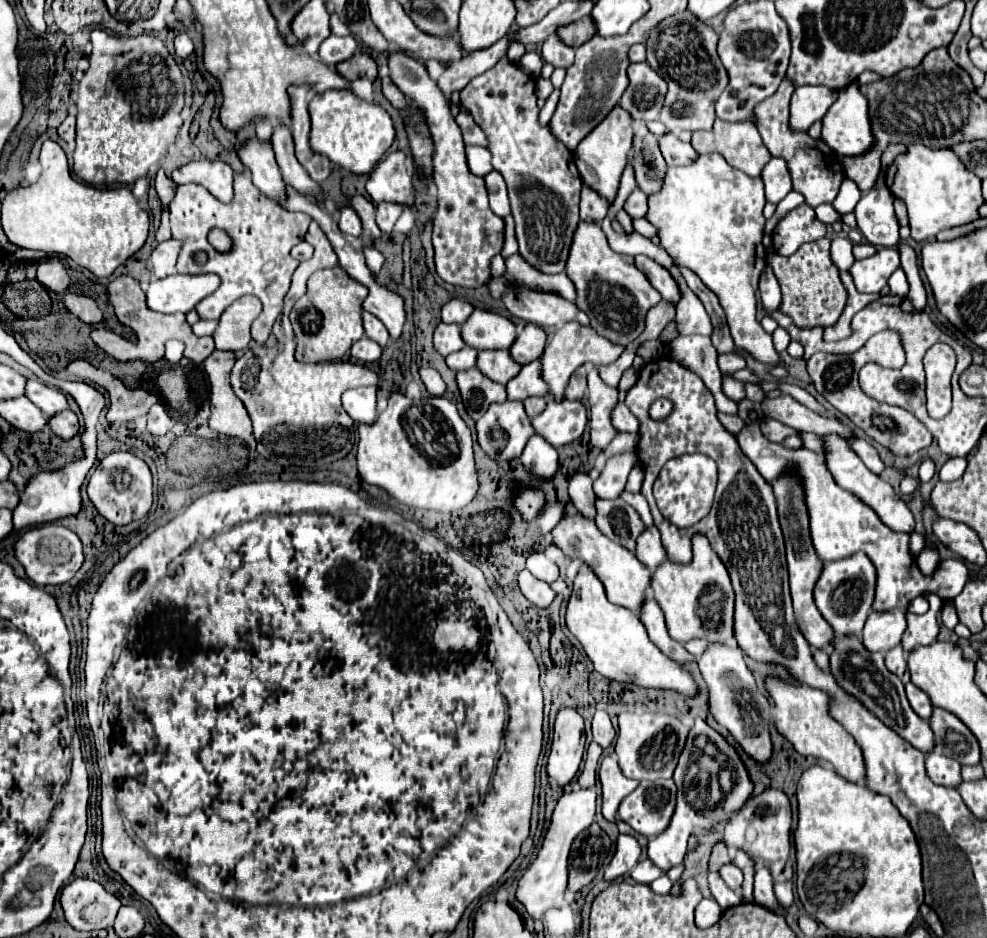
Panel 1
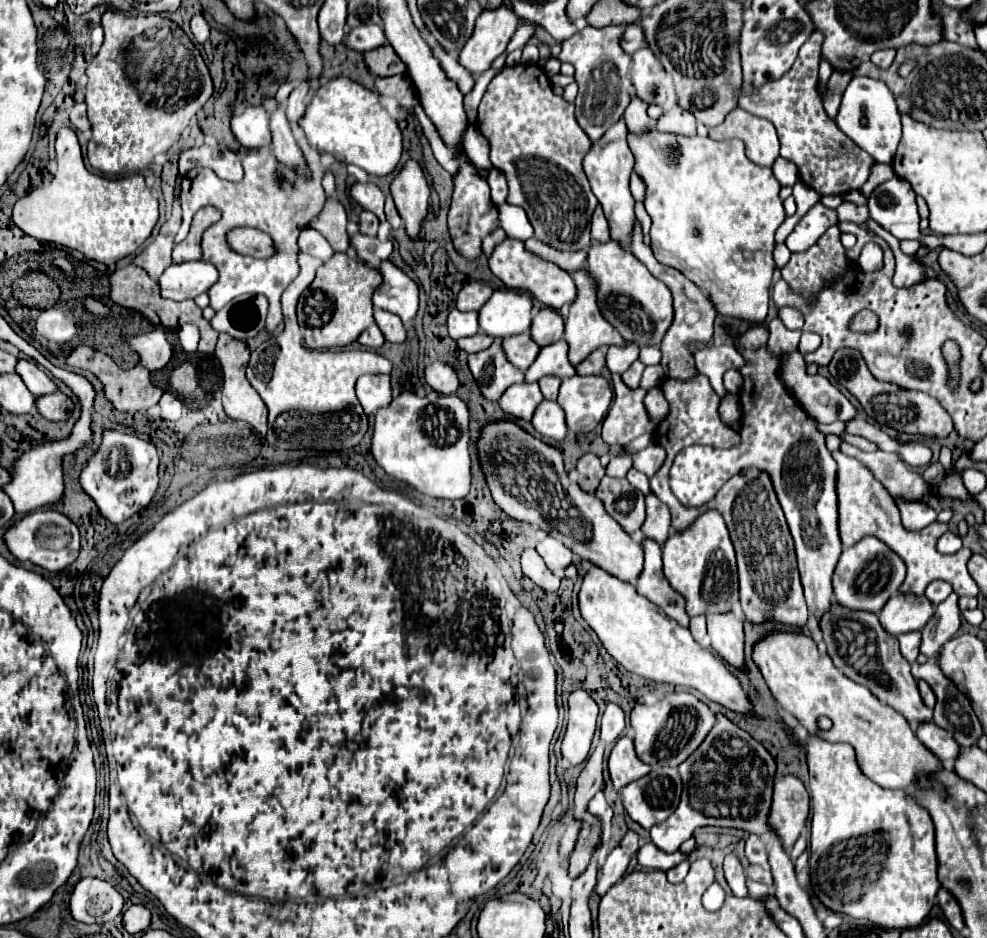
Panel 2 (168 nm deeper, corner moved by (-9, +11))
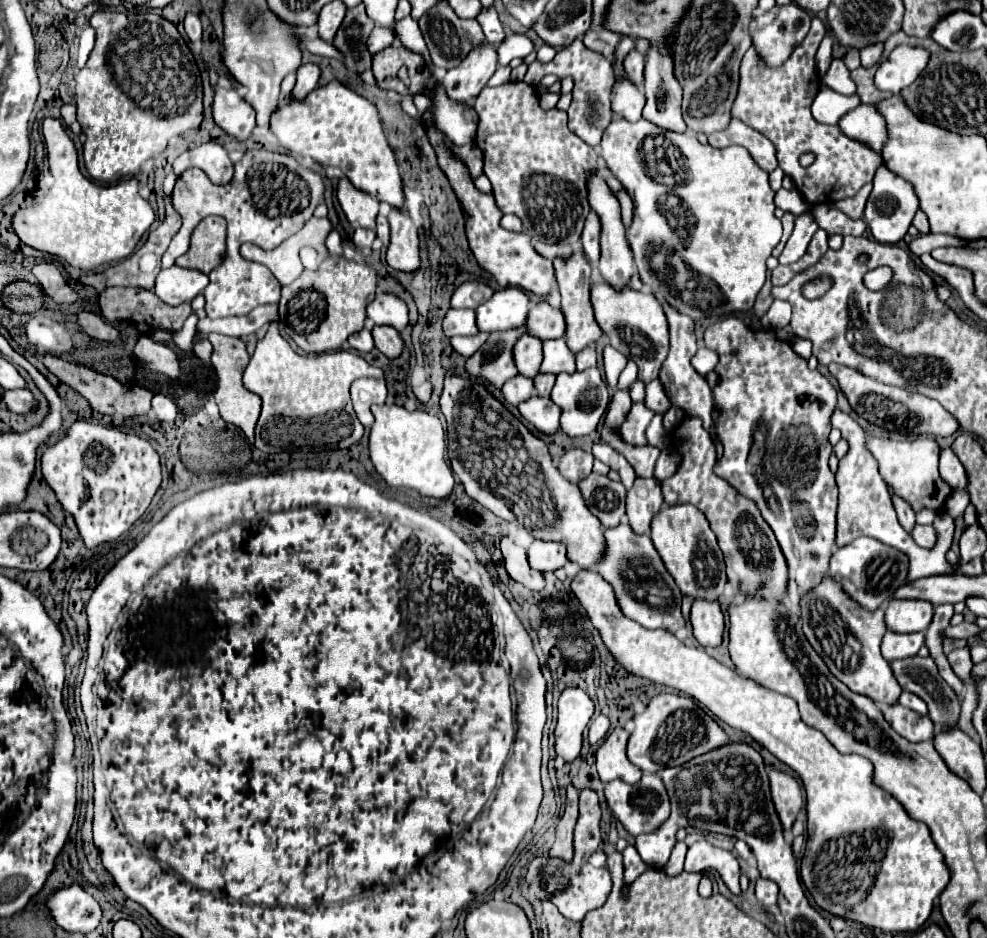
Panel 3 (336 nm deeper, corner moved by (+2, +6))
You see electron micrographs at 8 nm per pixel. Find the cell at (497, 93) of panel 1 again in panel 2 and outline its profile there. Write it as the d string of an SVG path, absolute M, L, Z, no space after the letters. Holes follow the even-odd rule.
M514 65L494 77L478 107L478 129L490 143L490 163L504 173L508 181L506 203L520 205L534 231L536 239L560 249L578 251L590 247L590 219L598 201L590 189L590 183L582 169L582 159L592 147L592 139L582 131L574 115L574 103L552 93L546 71L538 65Z

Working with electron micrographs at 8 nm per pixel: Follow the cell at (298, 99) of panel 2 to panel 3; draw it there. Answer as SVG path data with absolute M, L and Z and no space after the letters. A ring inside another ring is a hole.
M305 64L305 66L299 66L297 70L297 82L295 82L295 88L291 90L289 94L289 100L303 100L315 86L317 86L317 80L319 80L319 66L315 64Z

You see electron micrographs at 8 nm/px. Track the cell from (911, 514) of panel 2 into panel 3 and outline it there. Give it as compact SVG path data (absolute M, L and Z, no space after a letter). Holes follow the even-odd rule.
M915 524L913 530L911 530L911 538L923 546L923 548L933 548L935 544L935 530L933 526L921 526L921 524Z

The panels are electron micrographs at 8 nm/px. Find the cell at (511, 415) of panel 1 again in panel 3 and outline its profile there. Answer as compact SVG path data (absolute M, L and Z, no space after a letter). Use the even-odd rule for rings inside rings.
M515 376L513 380L505 382L505 386L501 388L505 400L513 406L519 406L523 400L529 400L535 394L533 388L533 380L525 378L525 376Z

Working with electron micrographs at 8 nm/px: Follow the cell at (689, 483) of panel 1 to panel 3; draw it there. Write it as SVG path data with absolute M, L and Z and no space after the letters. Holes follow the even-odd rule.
M735 316L709 324L705 332L705 346L719 354L719 364L715 366L719 384L713 388L713 420L723 442L723 456L715 462L713 472L735 490L755 500L779 540L799 592L811 592L825 578L829 558L835 550L837 484L827 466L827 458L833 450L827 436L831 432L829 418L835 410L837 394L825 376L807 368L807 362L791 350L789 342L775 340L771 330L753 332Z

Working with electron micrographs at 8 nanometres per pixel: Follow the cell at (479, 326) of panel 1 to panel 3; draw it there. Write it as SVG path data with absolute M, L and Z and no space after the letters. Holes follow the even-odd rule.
M501 288L475 310L477 328L489 334L521 328L527 318L527 304L529 298L521 288Z

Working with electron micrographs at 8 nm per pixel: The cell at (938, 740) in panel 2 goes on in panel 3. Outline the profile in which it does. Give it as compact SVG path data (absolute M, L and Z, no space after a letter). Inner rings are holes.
M895 704L887 708L885 720L889 720L891 728L905 736L909 742L931 742L935 736L935 726L929 720L929 716L919 716L909 708L903 708L901 704Z

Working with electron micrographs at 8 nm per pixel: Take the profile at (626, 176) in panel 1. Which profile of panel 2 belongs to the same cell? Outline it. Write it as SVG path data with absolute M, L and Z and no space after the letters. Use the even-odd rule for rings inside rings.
M630 95L632 101L630 105L626 107L626 113L624 113L624 121L626 121L626 127L632 131L632 133L644 133L644 131L650 131L654 129L654 121L646 115L646 103L638 97L638 95Z

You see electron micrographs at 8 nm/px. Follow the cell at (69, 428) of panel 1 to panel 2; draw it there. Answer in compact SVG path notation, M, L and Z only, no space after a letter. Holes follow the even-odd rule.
M56 391L50 395L40 395L36 397L36 409L42 417L46 417L48 421L62 421L68 419L70 411L72 411L72 401L70 397L66 397L64 393Z

